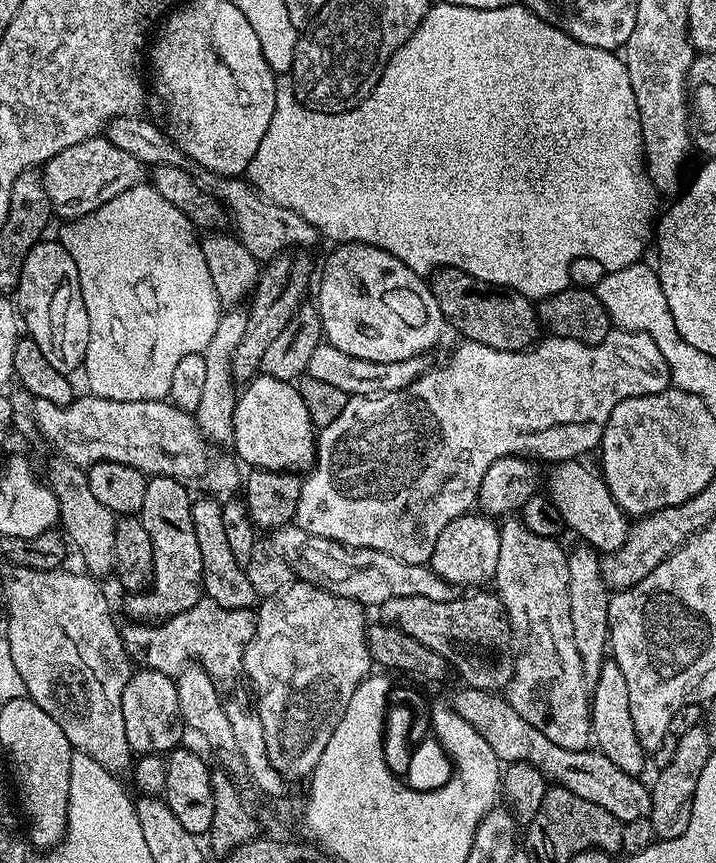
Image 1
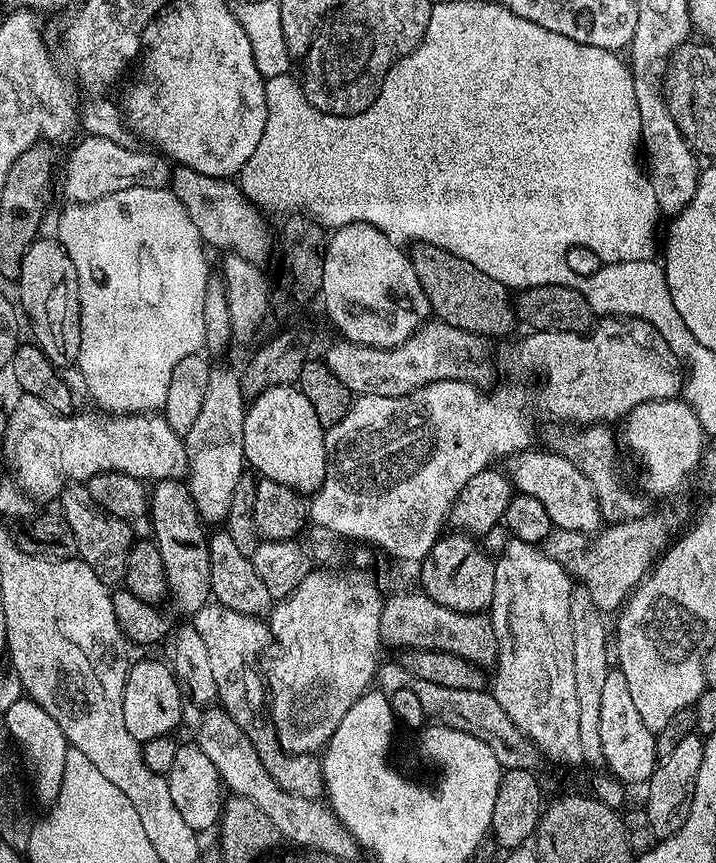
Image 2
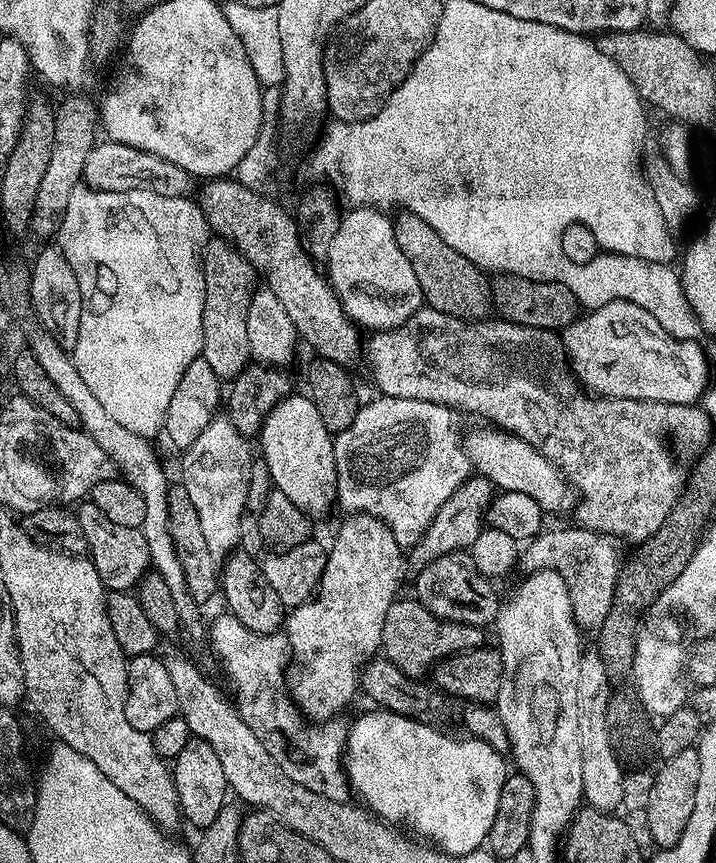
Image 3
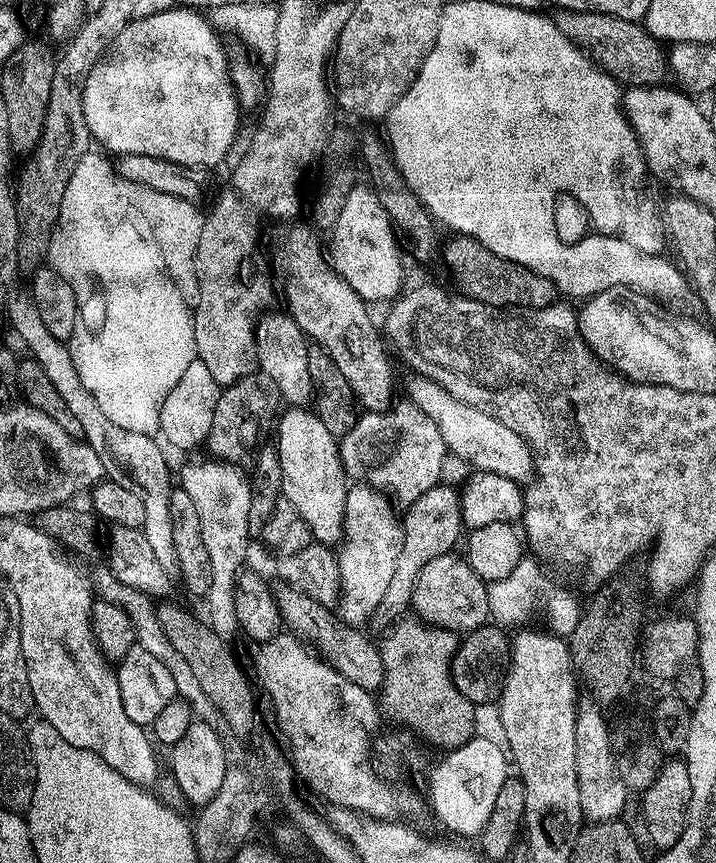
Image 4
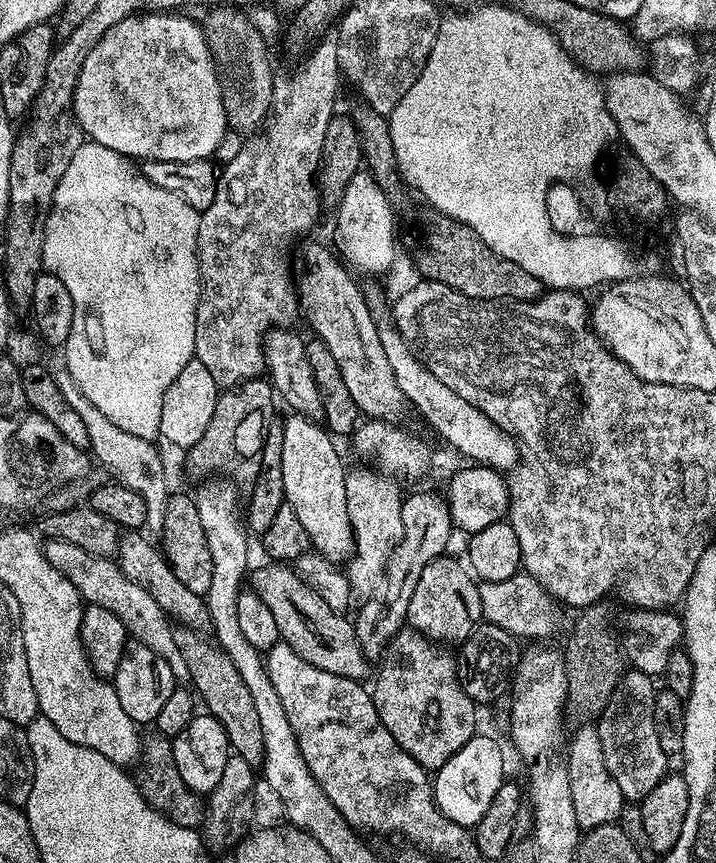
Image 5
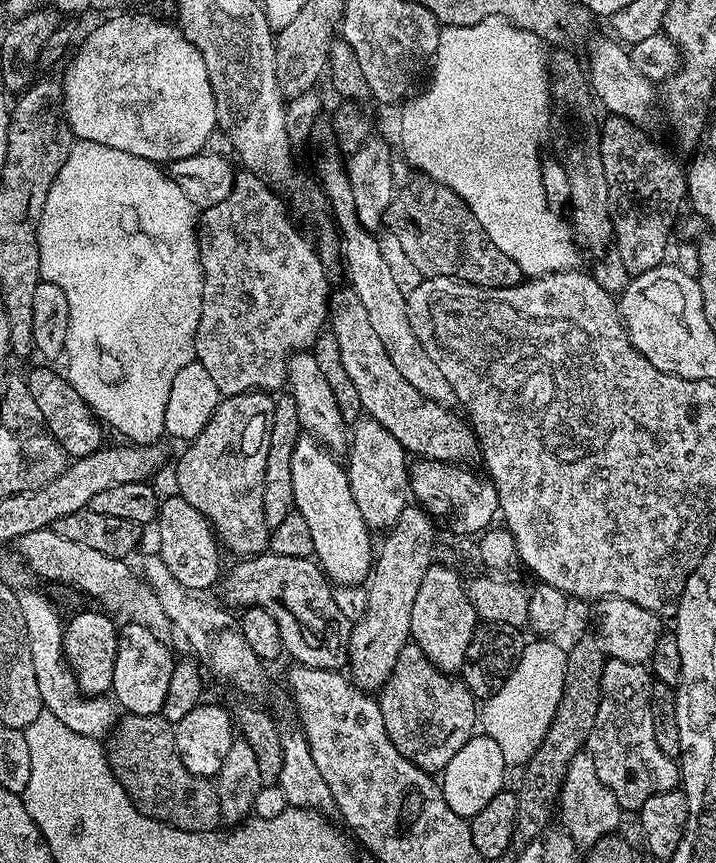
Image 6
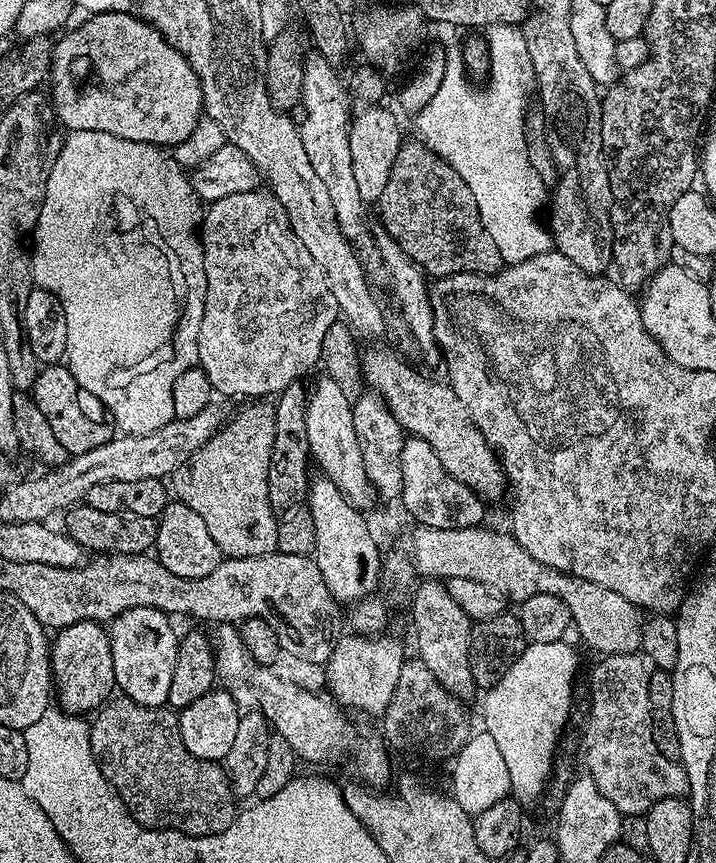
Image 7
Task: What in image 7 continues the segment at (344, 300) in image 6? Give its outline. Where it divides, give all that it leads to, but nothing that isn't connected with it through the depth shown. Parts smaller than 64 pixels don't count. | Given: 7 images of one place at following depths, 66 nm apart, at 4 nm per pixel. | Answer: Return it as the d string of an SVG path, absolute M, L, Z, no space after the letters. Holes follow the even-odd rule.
M365 347L360 357L360 371L364 373L365 385L384 399L386 406L392 411L394 418L398 418L405 433L430 442L430 446L434 446L434 454L438 454L438 462L442 462L442 466L446 466L446 470L454 474L458 482L470 486L470 490L474 490L485 502L500 500L506 496L506 477L500 457L496 449L490 447L484 440L482 430L473 424L466 406L462 404L462 398L454 394L451 384L447 382L439 384L436 380L427 380L422 373L415 372L406 361L399 360L386 348Z

